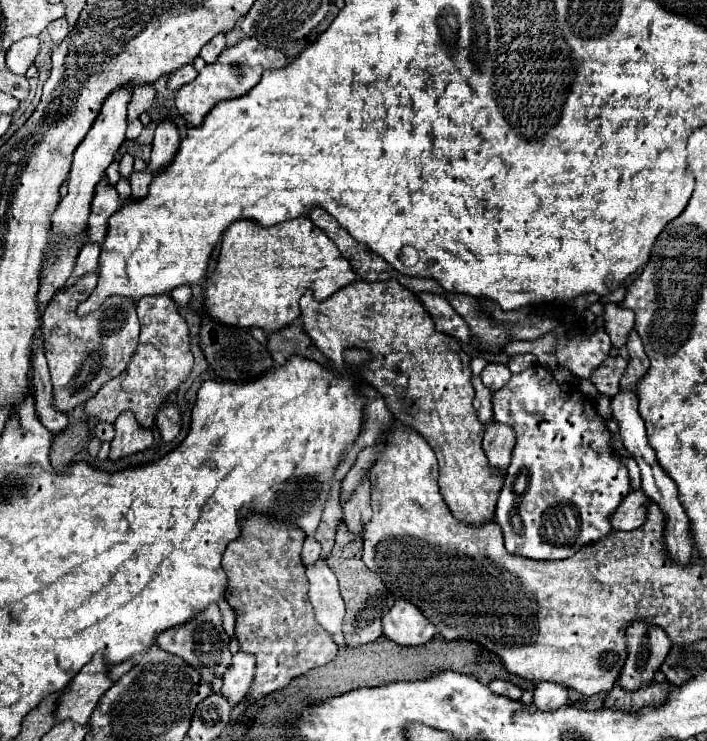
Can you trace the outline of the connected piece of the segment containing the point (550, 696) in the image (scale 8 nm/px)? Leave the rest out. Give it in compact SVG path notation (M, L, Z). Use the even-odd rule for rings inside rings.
M537 682L533 688L533 706L537 710L557 710L569 702L567 688L555 682Z

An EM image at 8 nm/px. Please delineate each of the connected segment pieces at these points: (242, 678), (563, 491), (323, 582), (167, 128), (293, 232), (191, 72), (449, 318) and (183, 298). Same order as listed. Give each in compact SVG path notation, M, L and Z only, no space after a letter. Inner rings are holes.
M237 652L223 676L223 688L221 688L223 696L233 706L239 704L241 698L249 692L253 676L255 676L255 656L247 652Z
M537 364L521 374L513 374L501 390L493 392L493 416L495 422L511 426L517 436L495 510L495 522L503 528L505 548L511 554L533 560L563 560L573 556L581 546L607 536L611 532L607 516L611 516L631 488L627 468L611 450L609 432L593 400L571 384L559 384L549 368Z
M319 560L307 568L309 578L309 600L315 608L317 622L331 634L335 643L345 645L342 630L343 598L337 588L337 578L331 568Z
M165 118L157 124L155 130L155 140L153 140L153 152L151 152L151 162L149 168L151 172L163 170L175 156L175 148L179 148L179 132L177 126L171 118Z
M307 216L285 220L269 228L263 228L261 224L251 220L237 220L225 230L219 264L213 276L205 282L205 310L209 316L223 324L241 328L257 326L265 332L275 332L291 324L299 316L299 298L307 288L315 292L317 300L325 300L333 292L341 290L343 286L349 286L355 280L357 274L353 272L351 262L339 254L337 246Z
M185 64L185 66L181 66L179 70L175 70L175 72L169 74L169 82L167 82L167 86L169 86L171 90L177 90L179 86L191 82L195 76L197 76L197 70L193 68L193 64Z
M423 292L423 294L419 294L419 300L427 308L427 312L431 314L435 328L439 332L447 332L463 342L471 342L471 332L469 332L465 320L451 308L451 304L443 296Z
M179 286L171 292L171 298L179 304L179 306L187 306L191 302L191 288L189 286Z

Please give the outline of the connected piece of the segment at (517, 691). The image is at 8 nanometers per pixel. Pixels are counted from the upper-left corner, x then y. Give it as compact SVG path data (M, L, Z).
M493 680L493 682L489 684L489 688L491 688L491 692L509 696L509 698L513 698L513 700L519 700L519 698L521 698L521 688L517 688L517 686L511 684L511 682L505 682L505 680Z

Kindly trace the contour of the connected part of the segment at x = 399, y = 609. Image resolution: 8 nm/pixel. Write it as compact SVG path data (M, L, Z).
M397 600L383 616L383 634L397 644L419 646L429 642L437 630L411 602Z

